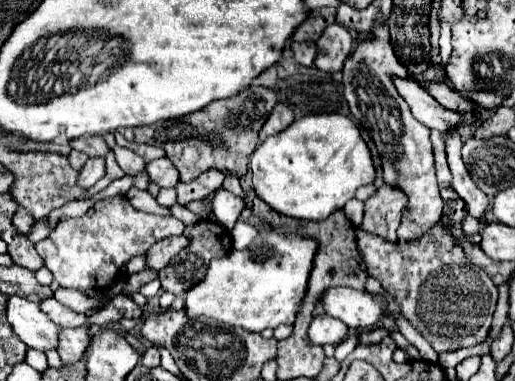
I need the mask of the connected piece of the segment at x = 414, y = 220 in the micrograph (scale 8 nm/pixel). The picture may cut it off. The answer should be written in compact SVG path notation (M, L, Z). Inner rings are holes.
M382 16L374 20L374 30L368 38L358 42L358 48L344 62L344 96L354 118L360 118L360 124L368 130L372 140L378 146L384 182L398 186L408 196L408 206L402 214L402 224L398 228L398 240L414 240L426 234L434 224L440 222L444 202L440 198L436 172L434 172L434 154L430 142L430 128L422 126L410 112L406 100L398 94L392 78L408 78L408 70L398 62L386 22Z

